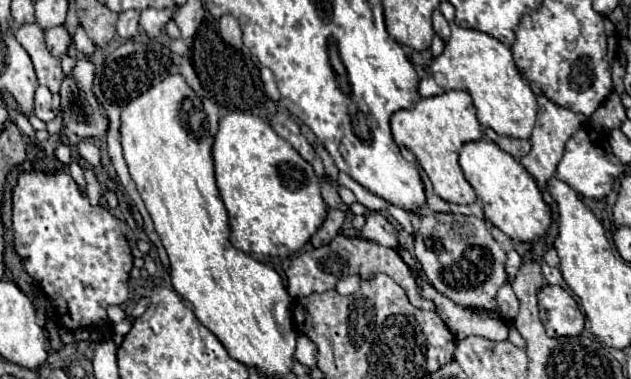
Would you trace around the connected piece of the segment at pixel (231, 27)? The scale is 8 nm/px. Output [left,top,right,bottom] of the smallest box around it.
[219,16,241,48]

